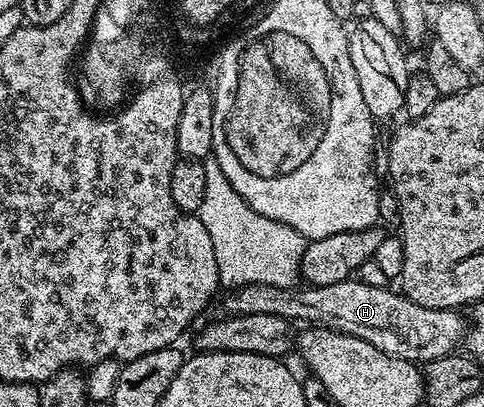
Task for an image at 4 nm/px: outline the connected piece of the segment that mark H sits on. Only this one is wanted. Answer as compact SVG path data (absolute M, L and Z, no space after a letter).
M349 279L342 283L329 285L309 285L297 283L288 289L271 289L269 285L246 285L237 288L224 301L225 314L238 315L278 315L289 323L308 321L309 326L321 329L333 329L346 335L354 335L358 339L366 339L370 347L378 347L378 351L386 351L394 359L406 359L417 363L427 363L434 359L455 354L456 344L466 337L466 317L455 309L435 309L422 307L392 287L370 287L370 283L362 283L358 279Z

